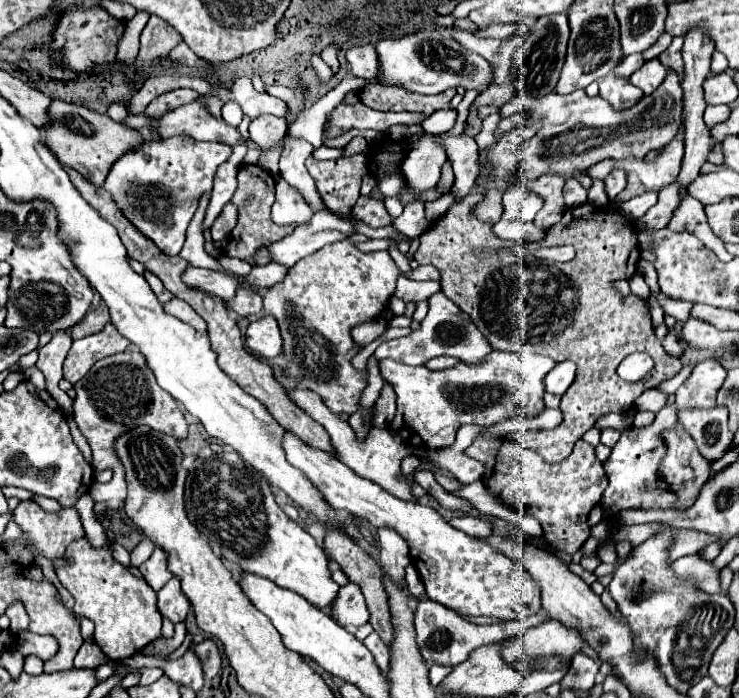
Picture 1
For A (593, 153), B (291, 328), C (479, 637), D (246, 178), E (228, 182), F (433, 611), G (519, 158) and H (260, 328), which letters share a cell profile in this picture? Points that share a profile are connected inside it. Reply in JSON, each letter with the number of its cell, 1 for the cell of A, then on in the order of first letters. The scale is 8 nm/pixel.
{"A":1,"B":2,"C":3,"D":4,"E":5,"F":3,"G":1,"H":6}

